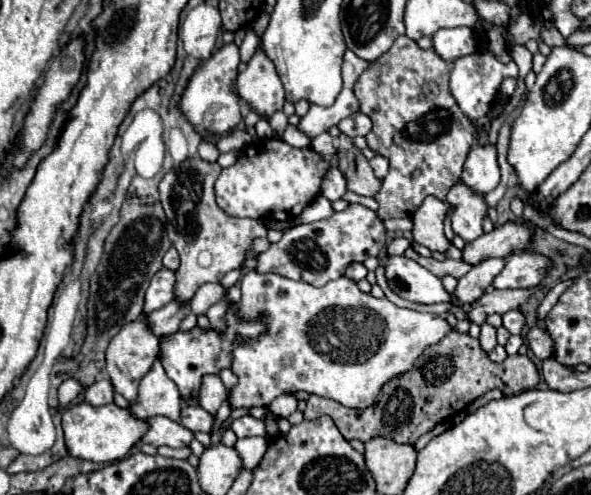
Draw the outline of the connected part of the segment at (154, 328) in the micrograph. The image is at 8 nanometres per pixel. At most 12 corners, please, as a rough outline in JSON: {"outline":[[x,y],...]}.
{"outline":[[173,300],[147,316],[157,338],[177,332],[187,304]]}

